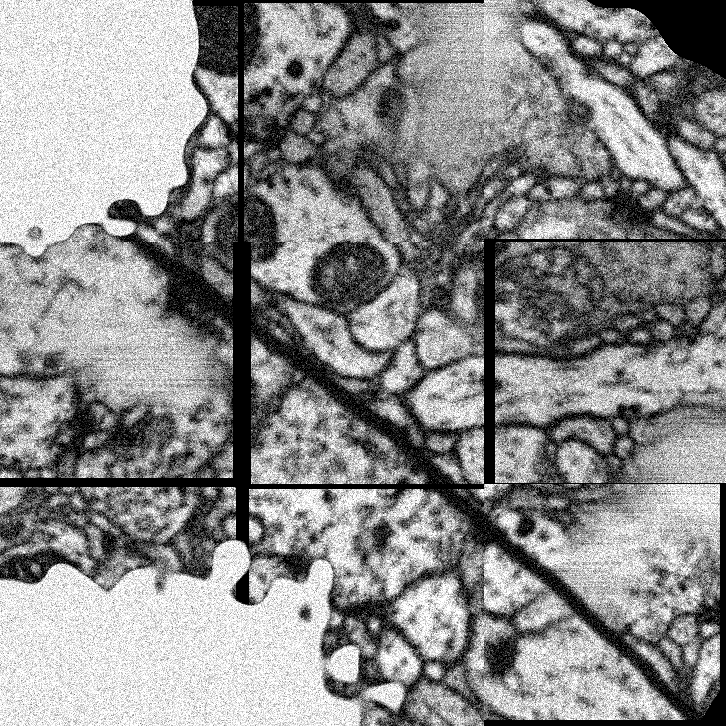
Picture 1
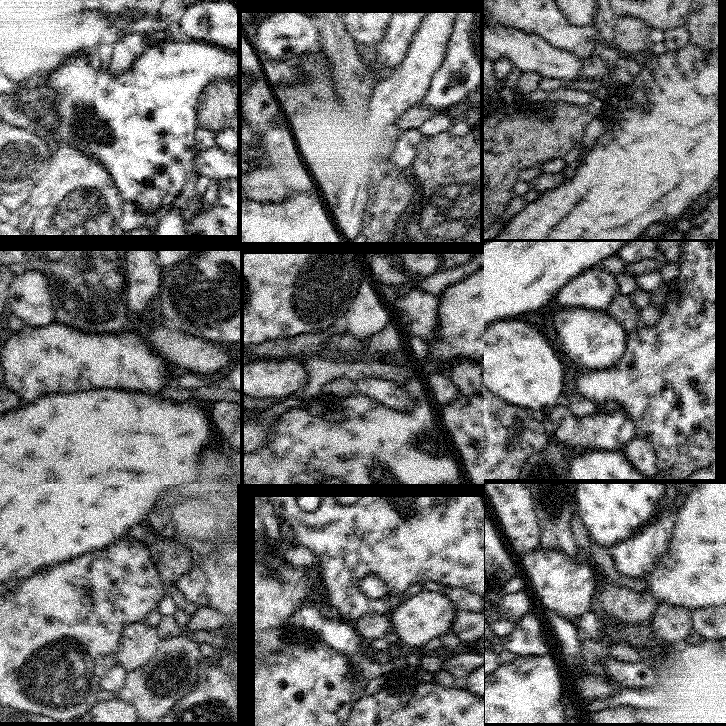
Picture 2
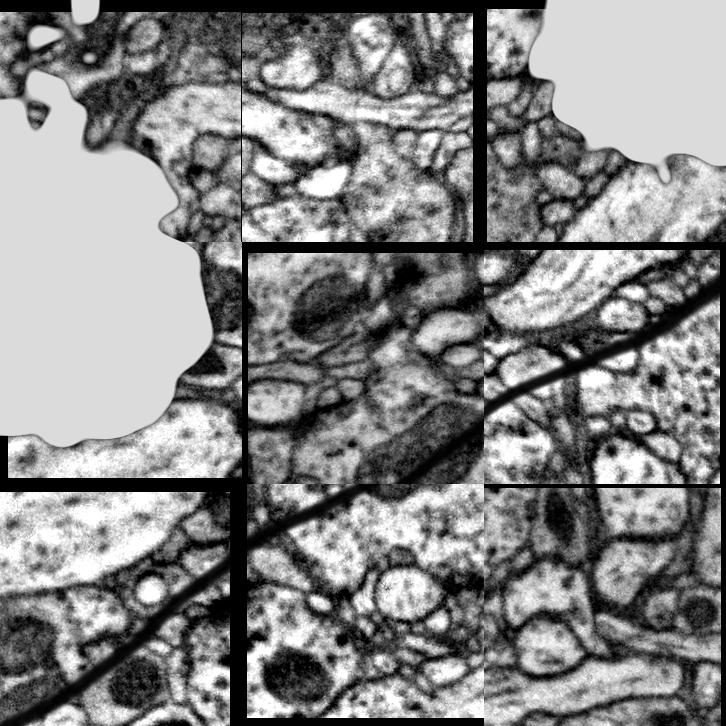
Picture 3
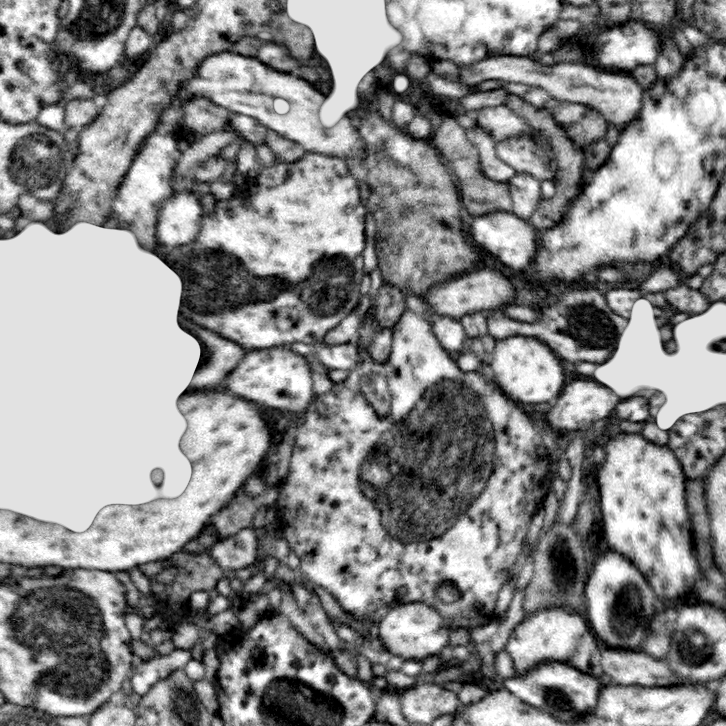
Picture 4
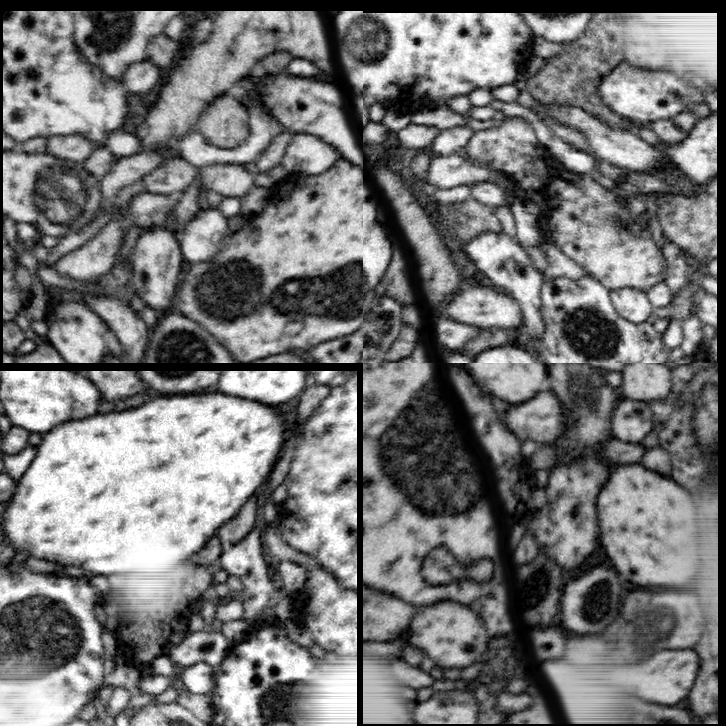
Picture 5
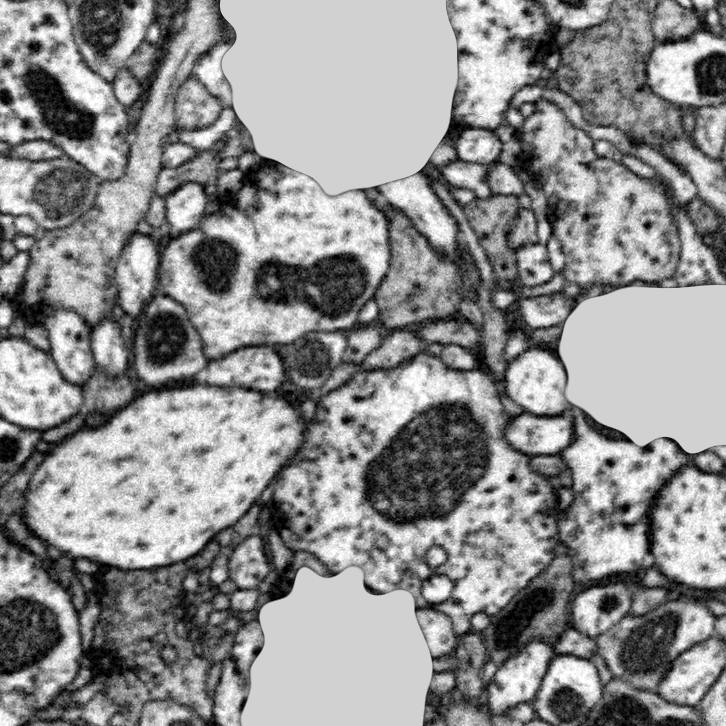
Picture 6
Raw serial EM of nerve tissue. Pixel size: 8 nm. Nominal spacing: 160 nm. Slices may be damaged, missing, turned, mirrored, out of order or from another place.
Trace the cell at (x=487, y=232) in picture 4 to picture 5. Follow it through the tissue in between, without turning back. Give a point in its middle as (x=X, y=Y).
(x=504, y=260)

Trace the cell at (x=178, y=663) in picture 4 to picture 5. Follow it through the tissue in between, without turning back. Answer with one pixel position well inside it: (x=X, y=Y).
(x=210, y=648)

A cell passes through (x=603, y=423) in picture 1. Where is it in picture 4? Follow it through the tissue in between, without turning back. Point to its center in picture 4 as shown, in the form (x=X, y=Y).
(x=626, y=303)

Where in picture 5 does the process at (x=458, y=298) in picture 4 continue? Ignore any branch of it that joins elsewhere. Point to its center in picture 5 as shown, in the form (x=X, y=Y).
(x=481, y=308)

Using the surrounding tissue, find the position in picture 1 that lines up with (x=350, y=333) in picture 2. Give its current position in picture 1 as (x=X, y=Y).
(x=346, y=335)

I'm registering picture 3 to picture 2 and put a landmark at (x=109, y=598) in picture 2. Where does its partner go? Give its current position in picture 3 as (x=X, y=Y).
(x=91, y=633)

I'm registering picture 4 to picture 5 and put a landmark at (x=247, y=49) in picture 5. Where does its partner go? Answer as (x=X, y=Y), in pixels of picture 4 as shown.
(x=219, y=37)

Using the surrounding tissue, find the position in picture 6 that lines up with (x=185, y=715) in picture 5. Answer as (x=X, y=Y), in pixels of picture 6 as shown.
(x=175, y=705)

